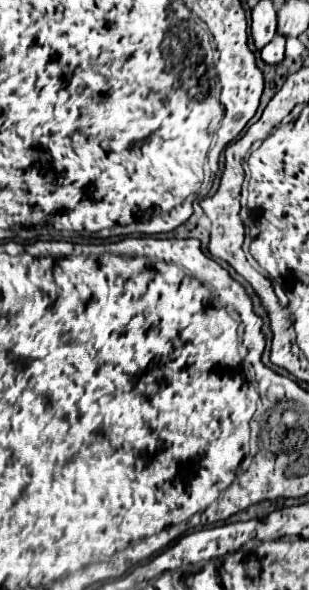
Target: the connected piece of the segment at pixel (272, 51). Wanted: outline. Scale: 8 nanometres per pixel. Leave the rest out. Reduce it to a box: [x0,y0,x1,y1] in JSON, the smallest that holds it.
[261,35,285,65]

